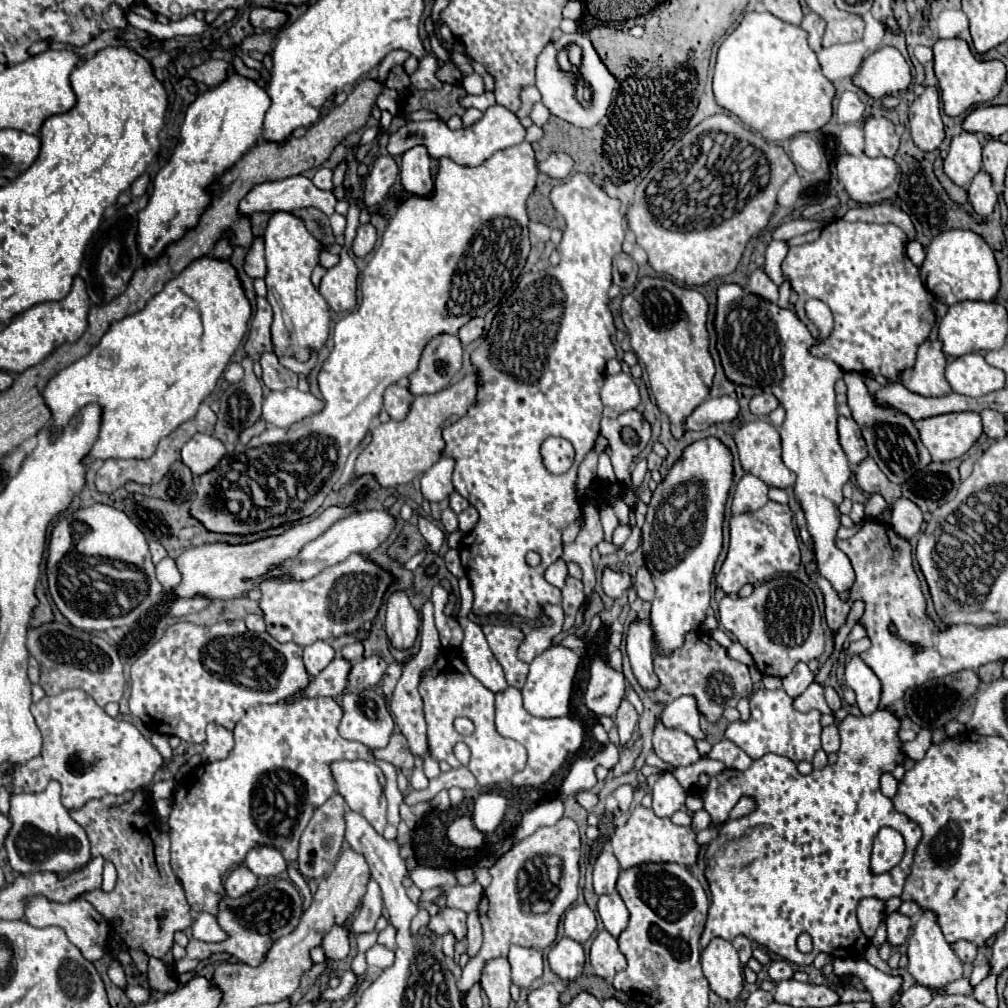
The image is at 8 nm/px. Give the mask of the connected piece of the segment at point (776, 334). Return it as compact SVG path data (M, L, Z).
M736 284L718 288L714 326L718 332L716 348L726 376L736 384L768 388L784 406L786 417L779 430L782 460L798 476L794 496L802 506L806 528L814 542L818 574L832 584L840 600L846 600L854 584L854 570L848 556L836 546L836 530L840 528L838 506L844 500L842 488L850 480L852 470L838 442L834 394L834 382L842 378L844 372L832 360L820 360L810 354L810 346L814 346L816 340L792 310L746 294Z

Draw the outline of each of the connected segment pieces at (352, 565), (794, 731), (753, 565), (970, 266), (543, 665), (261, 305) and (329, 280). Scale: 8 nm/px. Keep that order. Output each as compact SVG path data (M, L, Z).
M352 554L308 582L262 582L260 608L264 610L266 632L278 642L296 642L298 646L308 646L316 640L332 640L344 632L356 632L378 614L390 580L390 574L372 564L366 556Z
M760 688L750 696L750 718L746 722L736 720L730 722L724 736L734 742L738 748L742 748L750 758L762 758L768 752L784 754L792 762L812 762L812 756L816 750L820 750L820 712L810 710L810 712L798 712L792 706L794 698L788 696L782 688L778 690L766 690Z
M768 502L756 512L746 512L730 518L730 548L722 570L716 574L716 584L726 594L736 594L744 584L758 584L778 572L796 572L800 568L800 548L792 526L788 504Z
M948 230L938 234L926 248L920 278L926 288L948 306L962 300L994 300L1000 288L998 264L990 246L984 242L984 238L970 230Z
M554 646L552 650L546 650L544 654L536 656L530 662L530 672L526 678L526 684L522 688L522 698L524 698L524 708L532 716L540 718L560 718L570 712L570 692L572 692L572 682L578 670L578 656L564 646Z
M258 296L256 298L256 314L252 318L245 343L245 351L248 356L253 357L272 350L270 324L272 324L272 308L270 308L266 298Z
M342 252L340 262L324 274L318 292L324 296L334 312L352 310L356 306L356 278L356 264L346 252Z

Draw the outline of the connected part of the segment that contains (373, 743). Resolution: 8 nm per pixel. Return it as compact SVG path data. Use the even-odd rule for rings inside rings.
M372 688L362 692L346 692L340 706L344 710L338 726L342 738L362 742L368 748L384 748L388 744L394 722L380 694Z

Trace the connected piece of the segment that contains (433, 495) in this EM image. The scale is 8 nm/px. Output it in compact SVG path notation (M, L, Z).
M440 458L430 470L424 472L420 486L422 486L422 496L428 502L442 502L454 492L452 468L454 468L452 458Z

